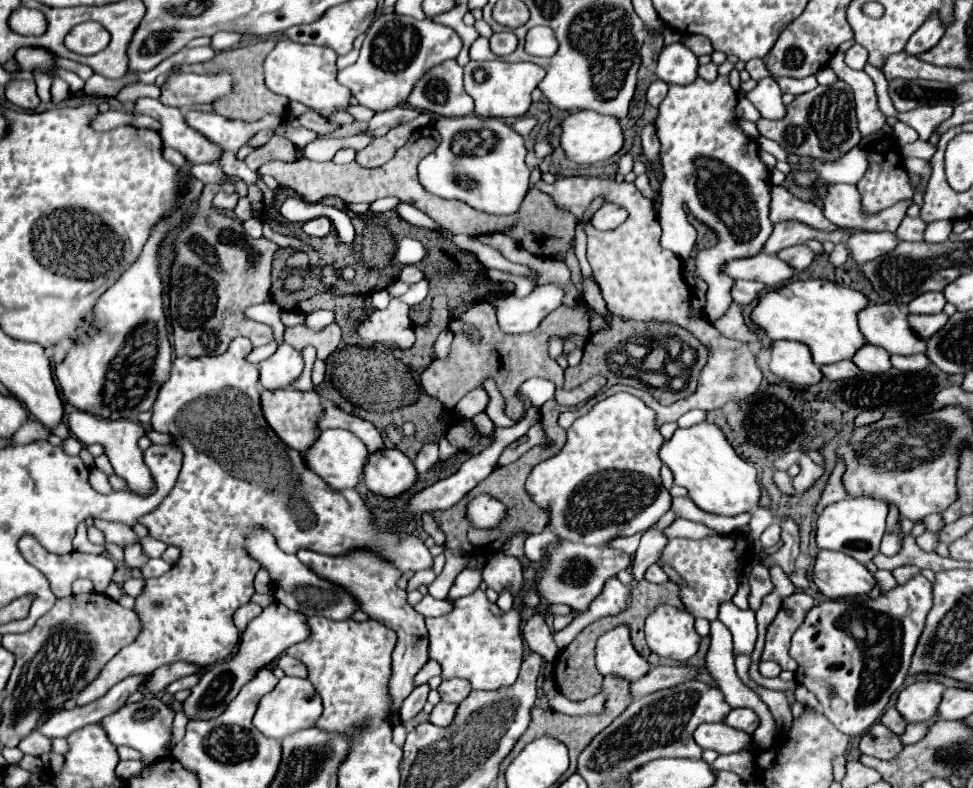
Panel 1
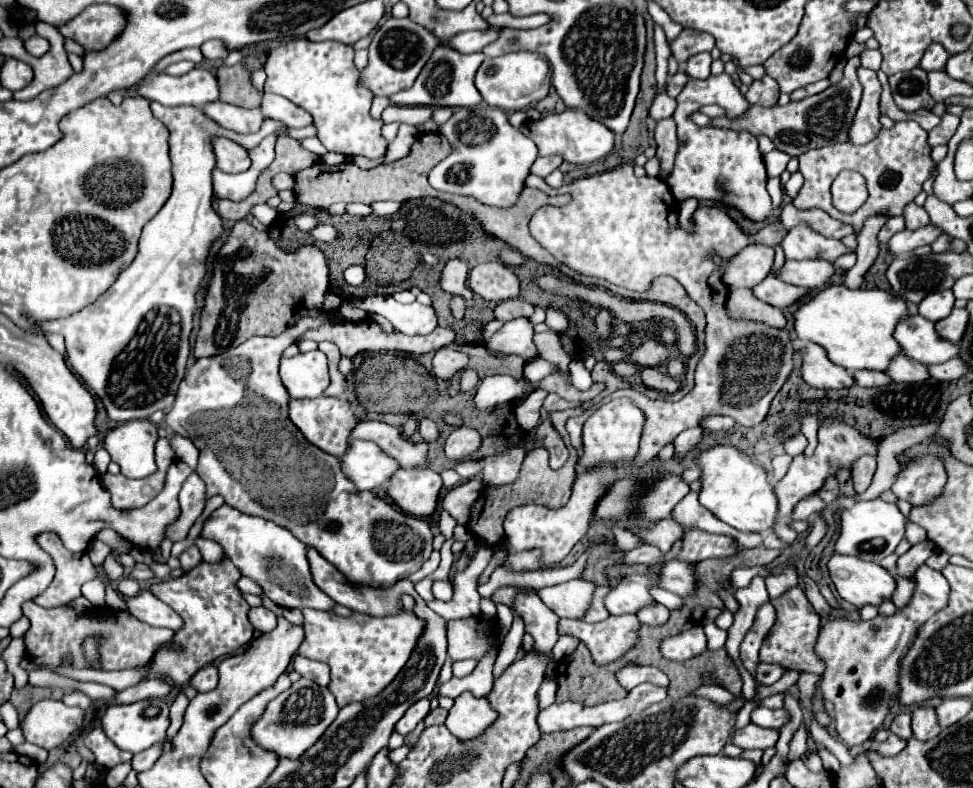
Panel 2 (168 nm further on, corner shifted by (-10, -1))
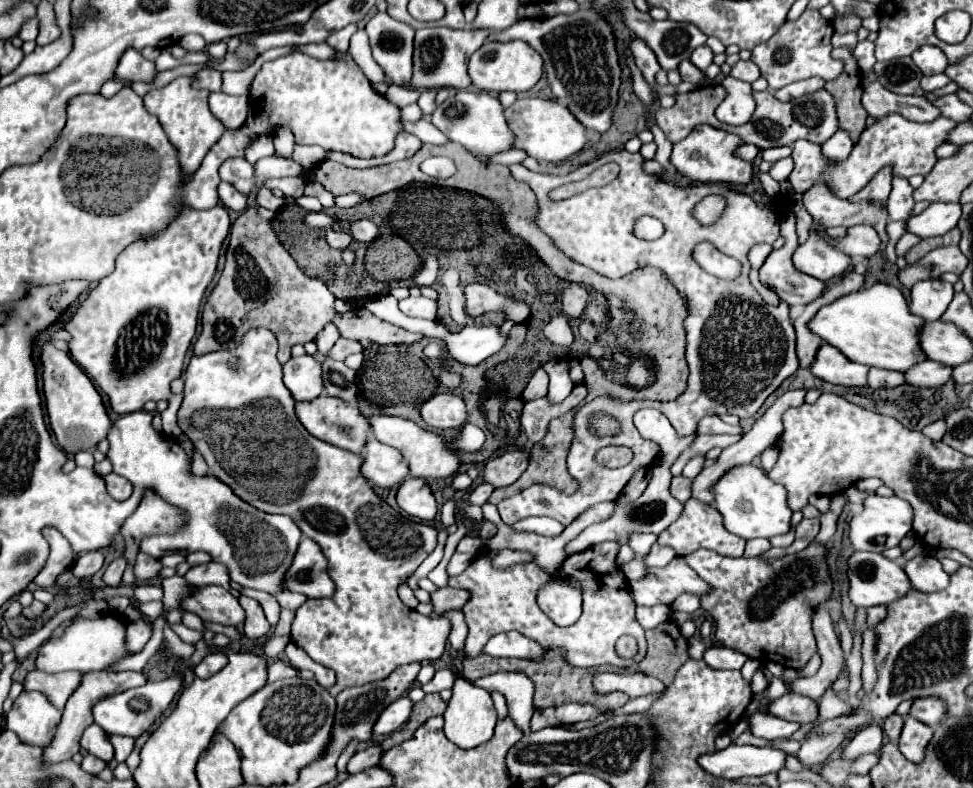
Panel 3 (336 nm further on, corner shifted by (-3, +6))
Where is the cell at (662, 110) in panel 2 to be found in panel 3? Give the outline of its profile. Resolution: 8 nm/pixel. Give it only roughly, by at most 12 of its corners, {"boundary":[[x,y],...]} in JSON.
{"boundary":[[637,36],[631,38],[635,64],[645,80],[655,84],[659,68],[653,50]]}

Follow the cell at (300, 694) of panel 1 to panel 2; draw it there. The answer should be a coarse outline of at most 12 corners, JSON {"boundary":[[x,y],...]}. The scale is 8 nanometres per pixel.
{"boundary":[[300,679],[252,727],[260,747],[296,759],[318,741],[338,705]]}

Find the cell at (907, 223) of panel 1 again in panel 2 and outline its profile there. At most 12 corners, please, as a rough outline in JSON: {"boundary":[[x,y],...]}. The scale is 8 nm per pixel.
{"boundary":[[916,203],[906,205],[906,229],[926,227],[930,217]]}

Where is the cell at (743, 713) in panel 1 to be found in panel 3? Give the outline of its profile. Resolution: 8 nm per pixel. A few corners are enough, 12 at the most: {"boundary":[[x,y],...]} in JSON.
{"boundary":[[789,692],[769,712],[789,722],[815,722],[817,700]]}

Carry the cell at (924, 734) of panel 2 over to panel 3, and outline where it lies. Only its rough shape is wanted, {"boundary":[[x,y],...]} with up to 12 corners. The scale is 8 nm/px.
{"boundary":[[907,716],[901,754],[919,764],[933,728]]}

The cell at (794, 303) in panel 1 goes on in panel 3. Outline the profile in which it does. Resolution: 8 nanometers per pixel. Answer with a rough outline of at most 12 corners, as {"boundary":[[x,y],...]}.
{"boundary":[[873,284],[809,328],[853,362],[907,372],[927,360],[923,318]]}

